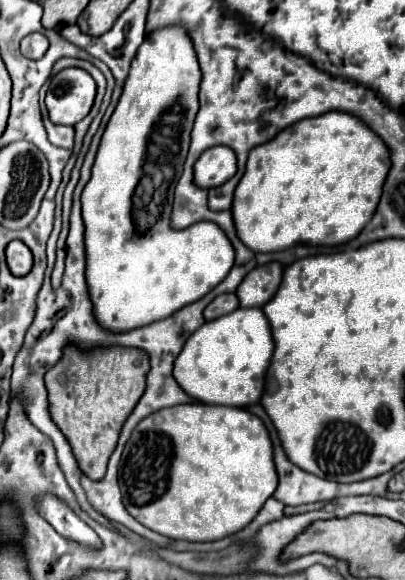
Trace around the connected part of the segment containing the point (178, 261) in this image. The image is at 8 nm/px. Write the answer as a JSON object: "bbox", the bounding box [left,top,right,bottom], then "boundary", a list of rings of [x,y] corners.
{"bbox":[81,26,235,330],"boundary":[[[183,26],[153,30],[131,62],[123,94],[101,138],[81,204],[87,252],[85,276],[95,306],[95,318],[99,318],[99,324],[107,330],[133,330],[135,326],[167,318],[175,310],[211,292],[235,264],[235,250],[227,234],[215,222],[203,220],[185,230],[171,230],[169,210],[165,210],[165,190],[177,184],[187,158],[193,122],[199,112],[201,78],[201,66],[189,32]]]}

